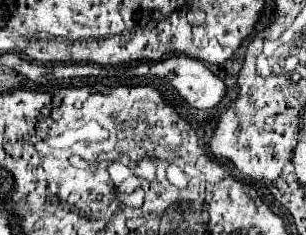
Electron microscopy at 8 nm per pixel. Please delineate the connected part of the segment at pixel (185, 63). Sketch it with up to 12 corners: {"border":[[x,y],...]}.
{"border":[[172,55],[134,75],[170,81],[196,109],[216,107],[226,85],[202,61]]}

